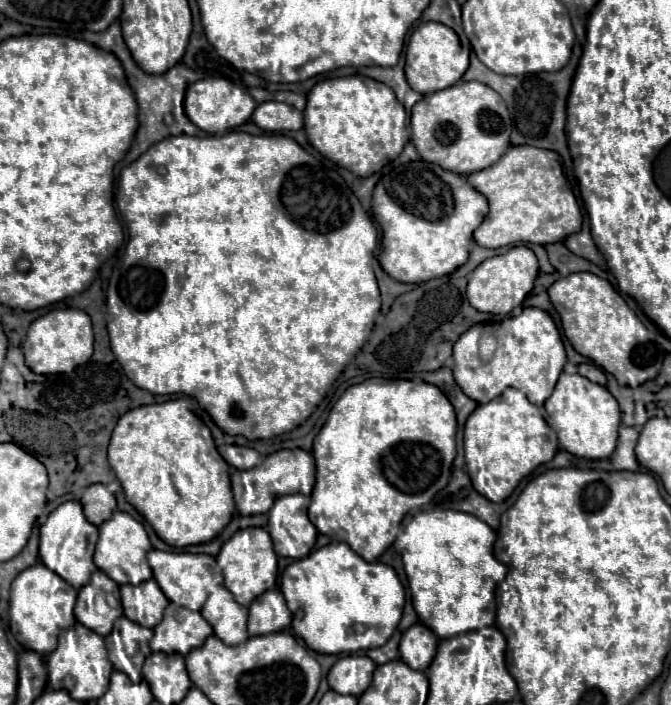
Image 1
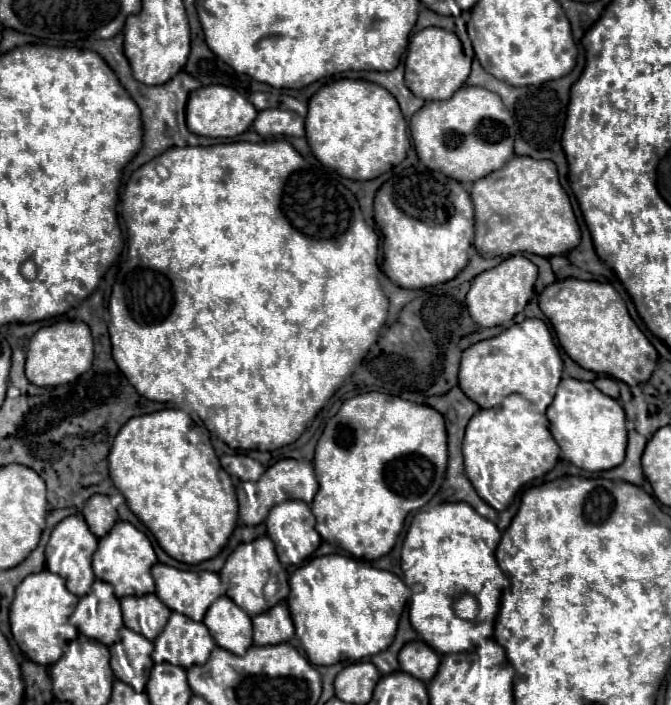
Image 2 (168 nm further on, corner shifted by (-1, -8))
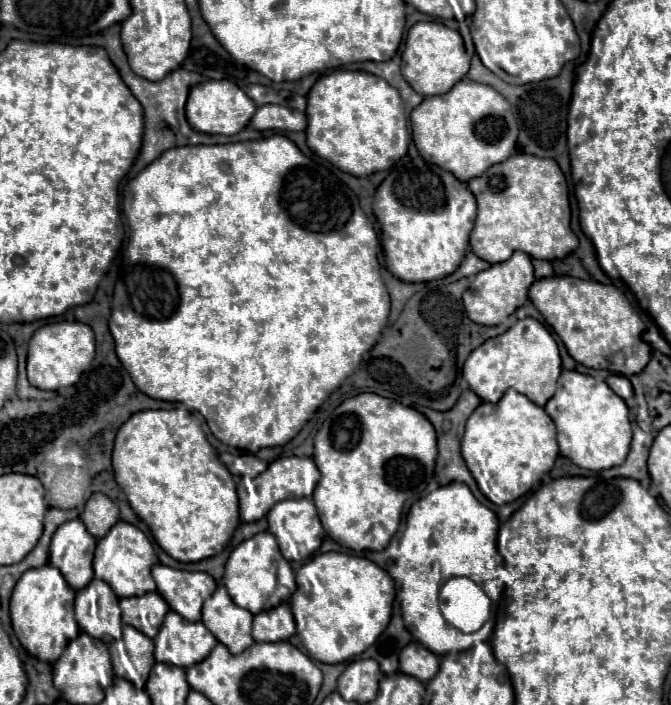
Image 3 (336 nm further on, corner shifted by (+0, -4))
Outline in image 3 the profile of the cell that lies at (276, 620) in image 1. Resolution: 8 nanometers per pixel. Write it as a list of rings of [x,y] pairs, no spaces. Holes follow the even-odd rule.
[[[289,604],[259,612],[253,618],[253,638],[255,642],[281,642],[295,634],[295,620]]]

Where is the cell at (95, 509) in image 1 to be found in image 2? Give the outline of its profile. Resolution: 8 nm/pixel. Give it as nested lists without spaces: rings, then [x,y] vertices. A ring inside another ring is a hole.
[[[94,494],[92,498],[88,498],[82,514],[86,518],[90,532],[94,532],[94,536],[98,538],[104,536],[118,520],[116,508],[110,504],[110,498],[104,494]]]

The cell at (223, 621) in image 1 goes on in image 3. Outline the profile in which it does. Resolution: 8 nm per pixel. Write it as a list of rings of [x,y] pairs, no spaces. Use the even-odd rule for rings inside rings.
[[[219,586],[215,594],[205,602],[203,624],[233,654],[241,654],[245,648],[253,644],[251,622],[253,614],[233,604],[225,586]]]

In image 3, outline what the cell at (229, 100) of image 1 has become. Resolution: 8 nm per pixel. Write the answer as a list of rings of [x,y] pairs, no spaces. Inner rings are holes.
[[[231,80],[201,82],[191,88],[189,98],[187,98],[187,120],[193,130],[205,132],[205,134],[233,136],[249,124],[255,110],[257,110],[257,106],[253,104],[253,100]]]

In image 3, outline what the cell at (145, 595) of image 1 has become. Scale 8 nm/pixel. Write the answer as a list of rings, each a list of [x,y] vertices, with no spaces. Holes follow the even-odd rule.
[[[149,592],[137,598],[123,598],[121,610],[123,624],[129,624],[139,632],[143,632],[145,636],[155,638],[163,624],[165,614],[169,612],[169,606],[157,592]]]

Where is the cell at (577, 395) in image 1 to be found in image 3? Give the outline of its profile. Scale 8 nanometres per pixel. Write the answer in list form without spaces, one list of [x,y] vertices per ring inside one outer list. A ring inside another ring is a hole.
[[[563,370],[557,380],[555,396],[545,404],[545,412],[555,422],[561,454],[573,464],[599,472],[625,462],[633,436],[629,408],[603,380],[575,370]]]

